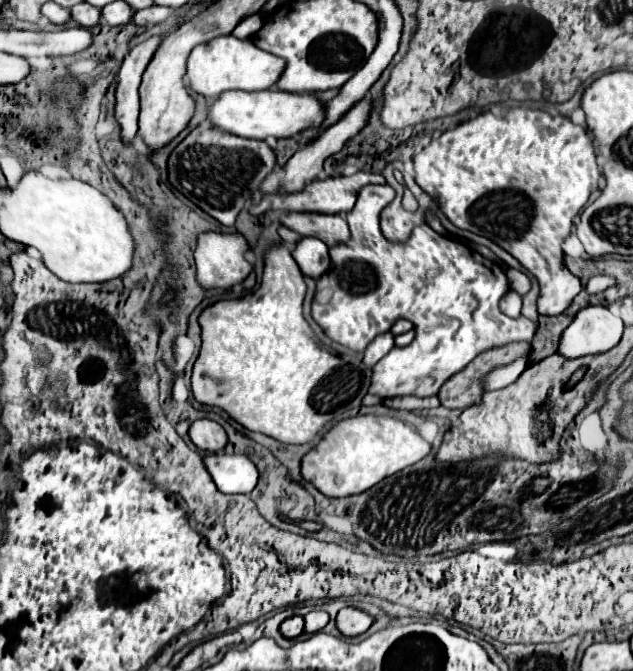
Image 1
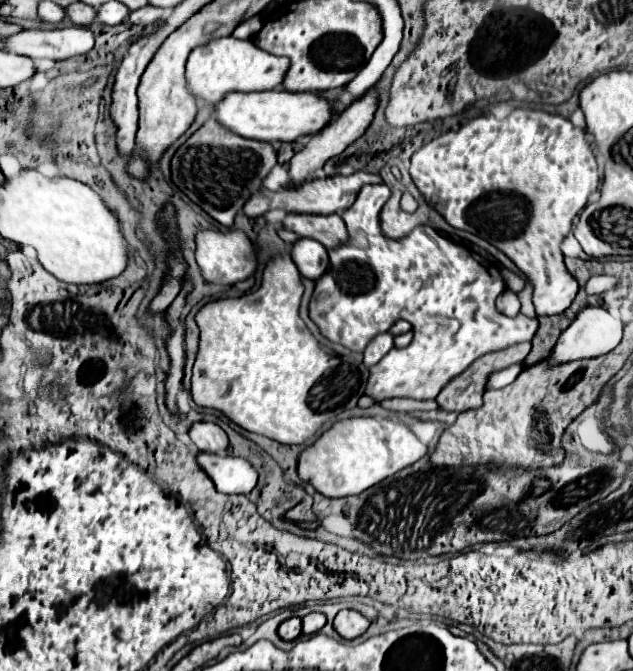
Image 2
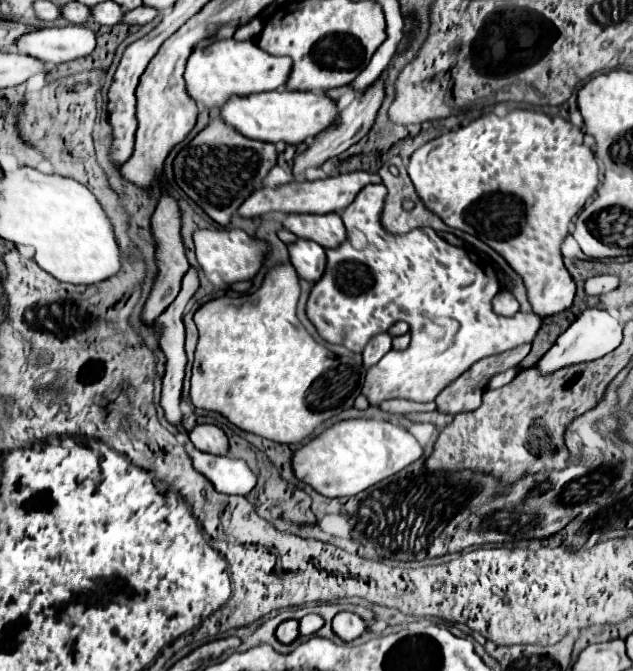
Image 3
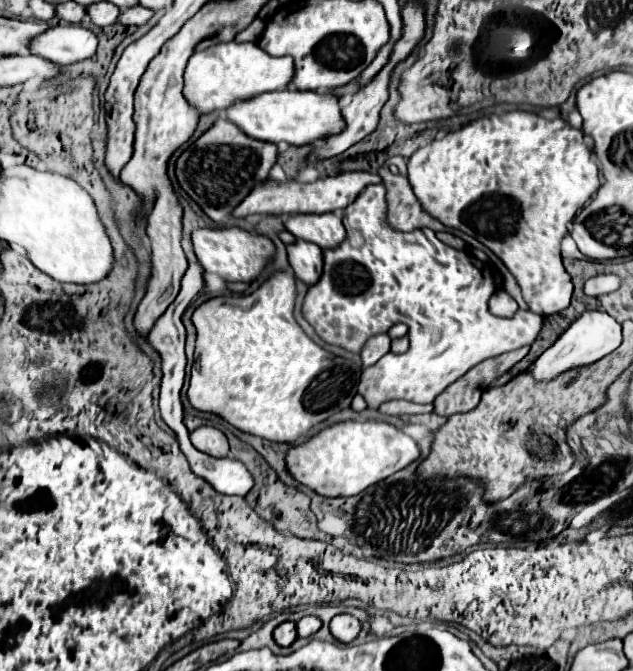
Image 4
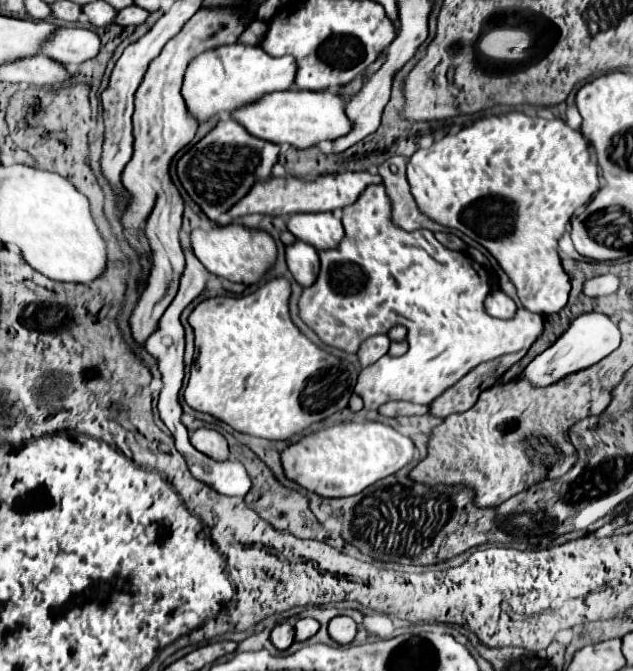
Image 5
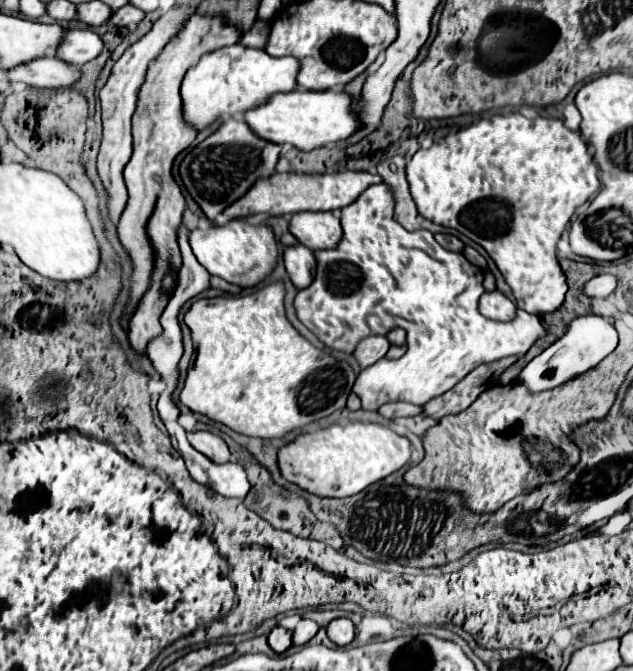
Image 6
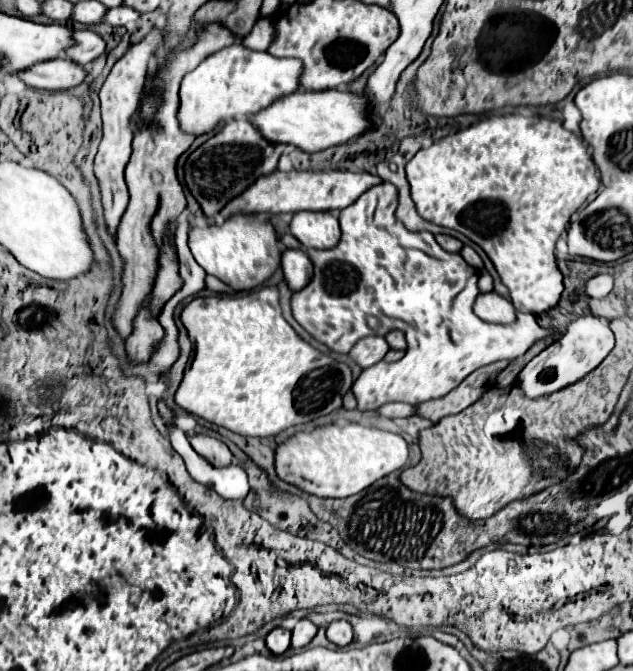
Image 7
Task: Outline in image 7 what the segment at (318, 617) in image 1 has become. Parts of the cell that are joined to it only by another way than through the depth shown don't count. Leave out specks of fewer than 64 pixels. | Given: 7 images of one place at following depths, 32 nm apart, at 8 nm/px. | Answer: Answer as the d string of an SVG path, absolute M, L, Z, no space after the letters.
M308 618L298 620L298 624L296 624L296 626L294 626L294 630L292 630L290 648L300 650L300 648L304 648L304 646L314 638L314 636L316 636L316 626L314 626Z

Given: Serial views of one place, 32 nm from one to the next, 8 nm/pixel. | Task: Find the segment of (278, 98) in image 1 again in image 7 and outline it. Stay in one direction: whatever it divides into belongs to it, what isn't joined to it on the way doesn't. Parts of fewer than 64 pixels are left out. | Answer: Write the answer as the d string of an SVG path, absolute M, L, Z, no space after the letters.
M298 90L286 98L276 100L266 110L260 110L252 116L252 124L260 134L270 142L294 144L300 150L312 154L344 142L350 142L364 132L374 128L370 98L366 94L354 94L344 90Z

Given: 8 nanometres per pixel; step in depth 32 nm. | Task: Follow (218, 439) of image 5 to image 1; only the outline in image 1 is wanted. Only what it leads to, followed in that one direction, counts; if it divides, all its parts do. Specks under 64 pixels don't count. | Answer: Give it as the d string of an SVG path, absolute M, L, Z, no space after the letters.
M206 418L196 420L190 426L188 434L190 434L190 440L196 444L196 448L206 450L206 452L224 450L226 444L228 444L224 428L218 422L212 422L212 420L206 420Z

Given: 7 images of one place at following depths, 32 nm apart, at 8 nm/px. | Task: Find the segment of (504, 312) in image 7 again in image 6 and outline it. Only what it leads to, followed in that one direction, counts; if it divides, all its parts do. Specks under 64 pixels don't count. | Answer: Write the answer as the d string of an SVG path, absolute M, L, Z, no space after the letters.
M484 294L480 296L480 314L488 316L490 320L508 322L516 316L516 306L504 294Z

